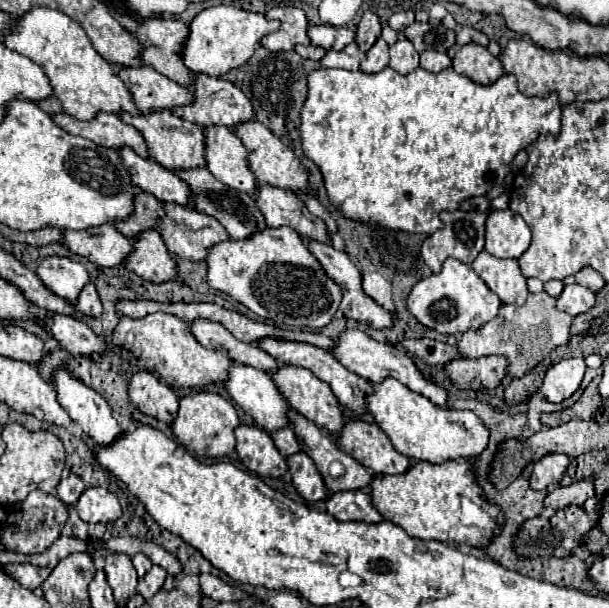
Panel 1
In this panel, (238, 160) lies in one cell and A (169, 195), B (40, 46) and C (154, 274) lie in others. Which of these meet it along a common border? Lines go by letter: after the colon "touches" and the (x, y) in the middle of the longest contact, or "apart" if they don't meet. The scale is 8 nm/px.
A: apart
B: apart
C: apart

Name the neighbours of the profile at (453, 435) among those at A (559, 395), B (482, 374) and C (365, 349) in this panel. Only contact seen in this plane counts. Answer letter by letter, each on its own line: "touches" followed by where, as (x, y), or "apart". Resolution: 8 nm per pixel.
A: apart
B: apart
C: touches (412, 391)

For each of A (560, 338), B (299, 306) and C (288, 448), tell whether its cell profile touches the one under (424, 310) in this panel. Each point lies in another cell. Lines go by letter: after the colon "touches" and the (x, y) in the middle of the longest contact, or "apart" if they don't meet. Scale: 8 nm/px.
A: touches (483, 323)
B: apart
C: apart

